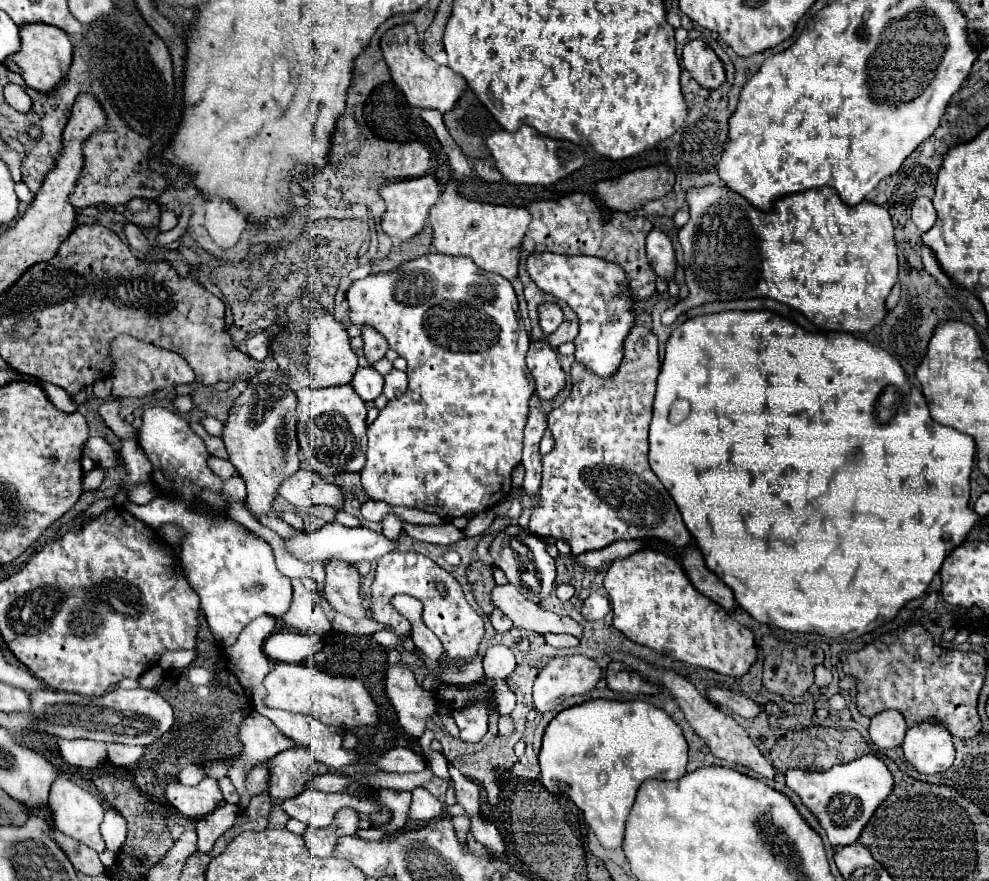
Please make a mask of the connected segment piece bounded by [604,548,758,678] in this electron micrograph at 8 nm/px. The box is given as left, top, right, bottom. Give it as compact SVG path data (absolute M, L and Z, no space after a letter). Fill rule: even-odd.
M644 548L632 556L614 560L606 572L604 586L612 602L614 626L632 642L734 678L744 676L754 666L758 648L752 630L738 624L716 602L702 596L674 558Z

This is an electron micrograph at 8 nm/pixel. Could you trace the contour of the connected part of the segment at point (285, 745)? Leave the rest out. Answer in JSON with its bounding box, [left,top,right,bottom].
[226,712,296,809]

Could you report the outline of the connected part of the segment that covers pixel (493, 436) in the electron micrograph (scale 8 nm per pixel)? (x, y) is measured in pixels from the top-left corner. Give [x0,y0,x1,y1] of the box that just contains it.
[346,254,534,522]

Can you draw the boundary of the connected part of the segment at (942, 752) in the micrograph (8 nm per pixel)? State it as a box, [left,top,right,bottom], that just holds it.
[902,722,954,774]

